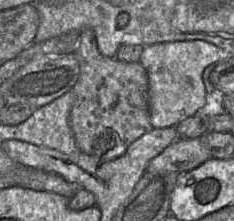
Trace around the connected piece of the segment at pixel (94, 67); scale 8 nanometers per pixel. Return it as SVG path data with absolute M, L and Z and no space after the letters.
M92 28L80 31L75 51L80 74L71 89L75 94L69 123L79 150L85 154L102 156L117 143L128 148L134 141L153 129L149 110L149 78L141 63L126 63L104 56L98 49Z

